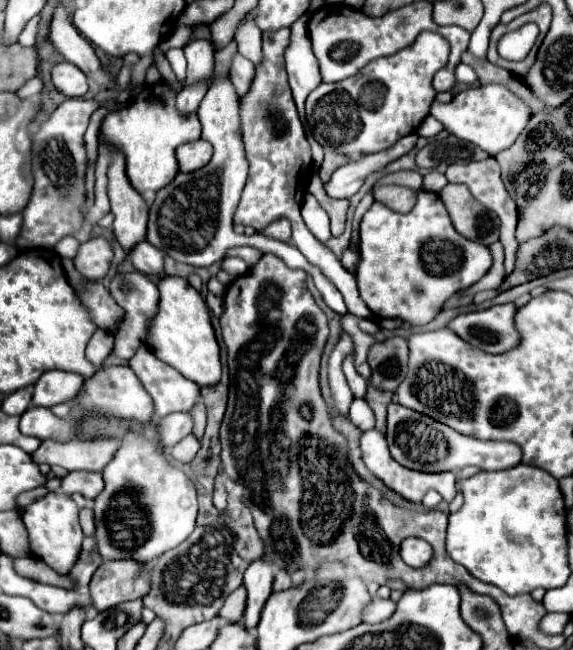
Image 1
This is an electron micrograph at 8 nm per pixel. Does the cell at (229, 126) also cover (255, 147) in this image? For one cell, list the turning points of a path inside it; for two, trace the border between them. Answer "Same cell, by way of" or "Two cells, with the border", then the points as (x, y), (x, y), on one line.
Two cells, with the border (235, 224), (234, 216), (238, 209), (247, 177), (249, 176), (249, 163), (247, 163), (241, 131), (241, 97)

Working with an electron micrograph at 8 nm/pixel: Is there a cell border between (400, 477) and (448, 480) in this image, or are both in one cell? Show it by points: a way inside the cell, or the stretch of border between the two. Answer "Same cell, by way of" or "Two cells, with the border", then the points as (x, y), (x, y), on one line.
Same cell, by way of (424, 480)

